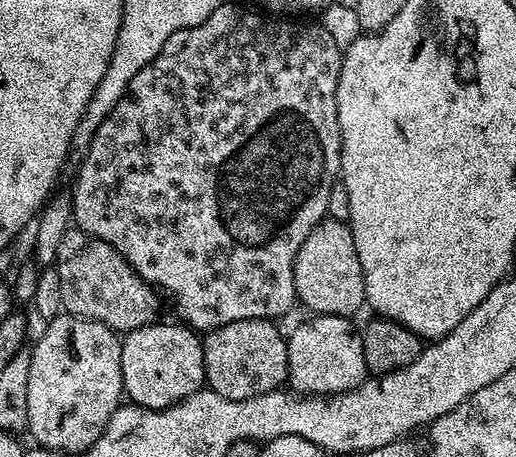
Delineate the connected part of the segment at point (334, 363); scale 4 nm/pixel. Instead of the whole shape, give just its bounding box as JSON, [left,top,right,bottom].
[288,315,367,395]

